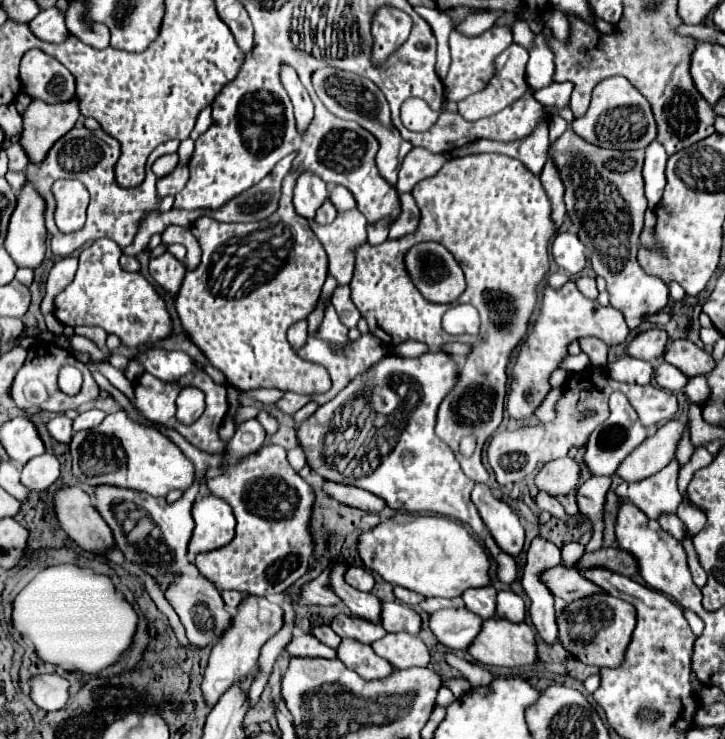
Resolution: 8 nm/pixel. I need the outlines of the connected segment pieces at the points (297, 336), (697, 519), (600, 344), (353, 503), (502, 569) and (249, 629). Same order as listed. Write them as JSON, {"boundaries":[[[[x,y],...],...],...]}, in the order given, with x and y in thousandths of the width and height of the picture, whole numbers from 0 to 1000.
{"boundaries":[[[[412,434],[399,445],[399,464],[404,470],[404,475],[410,475],[412,470],[418,470],[418,464],[423,464],[423,434]]],[[[948,678],[937,683],[937,689],[934,689],[934,700],[948,710],[950,724],[959,724],[959,721],[972,710],[972,697],[970,697],[961,686],[948,683]]],[[[804,456],[799,464],[801,464],[804,478],[812,480],[815,491],[821,497],[829,497],[829,499],[837,497],[837,464],[829,459],[821,459],[821,456]]],[[[446,651],[446,664],[454,673],[462,673],[468,681],[481,683],[481,686],[492,686],[501,689],[506,694],[526,694],[526,689],[531,686],[531,678],[523,675],[520,670],[501,664],[495,659],[479,659],[473,654],[457,654],[457,651]]],[[[677,724],[669,727],[669,740],[674,743],[677,754],[680,754],[683,762],[688,765],[688,773],[686,773],[688,783],[691,783],[694,789],[708,789],[710,781],[713,781],[713,762],[710,762],[710,756],[708,756],[705,751],[699,751],[697,746],[691,746],[691,743],[686,740],[686,735],[680,732]]],[[[354,805],[335,808],[335,813],[327,821],[327,832],[319,838],[319,846],[313,848],[313,854],[308,854],[288,889],[288,900],[283,905],[283,916],[277,927],[286,954],[294,957],[302,940],[313,935],[313,930],[319,930],[324,922],[332,922],[352,903],[357,878],[366,873],[368,865],[374,865],[388,851],[388,846],[390,846],[390,824],[385,824],[366,808],[354,808]]]]}

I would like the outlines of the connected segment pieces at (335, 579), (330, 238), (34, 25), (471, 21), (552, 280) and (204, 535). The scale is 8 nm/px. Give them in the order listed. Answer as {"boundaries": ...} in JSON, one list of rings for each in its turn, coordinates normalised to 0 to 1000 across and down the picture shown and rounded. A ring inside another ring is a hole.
{"boundaries":[[[[473,765],[459,770],[459,775],[457,775],[459,800],[473,811],[473,816],[481,821],[481,827],[487,832],[492,832],[498,838],[506,838],[506,840],[514,840],[514,843],[523,843],[526,813],[514,802],[501,802],[501,800],[492,800],[492,797],[481,794],[473,786],[476,773],[479,773],[479,767],[473,767]]],[[[488,281],[466,290],[454,304],[440,304],[433,296],[425,299],[451,340],[454,369],[468,380],[468,386],[479,386],[490,367],[490,340],[498,329],[506,327],[503,292]]],[[[79,9],[57,15],[40,34],[40,39],[51,39],[51,53],[65,58],[87,58],[95,50],[90,37],[90,23]]],[[[669,15],[669,18],[650,20],[650,23],[644,23],[644,26],[633,34],[633,42],[636,42],[639,47],[647,47],[647,50],[663,47],[666,42],[677,39],[677,37],[688,28],[688,23],[691,23],[694,18],[697,18],[697,15]]],[[[771,365],[767,369],[757,371],[754,375],[756,384],[764,391],[774,390],[785,379],[786,379],[786,372],[775,365]]],[[[283,670],[266,681],[269,716],[261,732],[261,748],[286,748],[313,737],[324,724],[324,700],[319,686],[297,673]]]]}

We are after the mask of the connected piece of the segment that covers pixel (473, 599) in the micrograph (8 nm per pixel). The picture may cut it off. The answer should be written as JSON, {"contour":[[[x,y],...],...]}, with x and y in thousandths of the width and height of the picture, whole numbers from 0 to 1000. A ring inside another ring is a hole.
{"contour":[[[663,794],[663,797],[650,797],[639,802],[639,813],[644,824],[658,829],[663,838],[683,835],[683,821],[686,821],[683,808],[686,808],[683,794]]]}

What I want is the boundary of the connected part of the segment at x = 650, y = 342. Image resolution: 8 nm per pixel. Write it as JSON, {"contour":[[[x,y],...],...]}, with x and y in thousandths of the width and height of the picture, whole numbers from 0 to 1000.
{"contour":[[[901,442],[892,445],[887,451],[881,451],[868,467],[865,467],[865,480],[887,486],[887,488],[901,488],[906,483],[912,483],[917,478],[917,467],[920,467],[920,448]]]}

